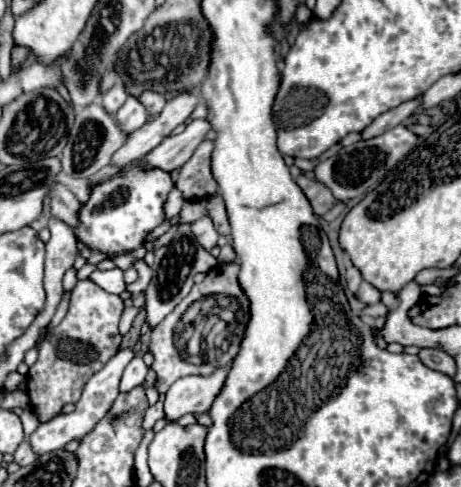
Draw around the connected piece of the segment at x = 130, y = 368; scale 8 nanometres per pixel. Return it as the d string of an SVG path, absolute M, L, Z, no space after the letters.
M135 356L126 366L121 377L121 391L129 391L145 381L148 367L141 356Z

